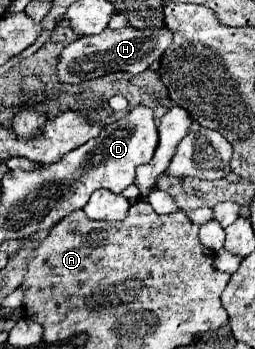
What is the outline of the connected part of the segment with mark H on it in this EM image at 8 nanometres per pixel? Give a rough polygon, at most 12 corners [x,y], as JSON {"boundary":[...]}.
{"boundary":[[104,29],[72,41],[56,77],[80,83],[146,71],[168,29]]}

